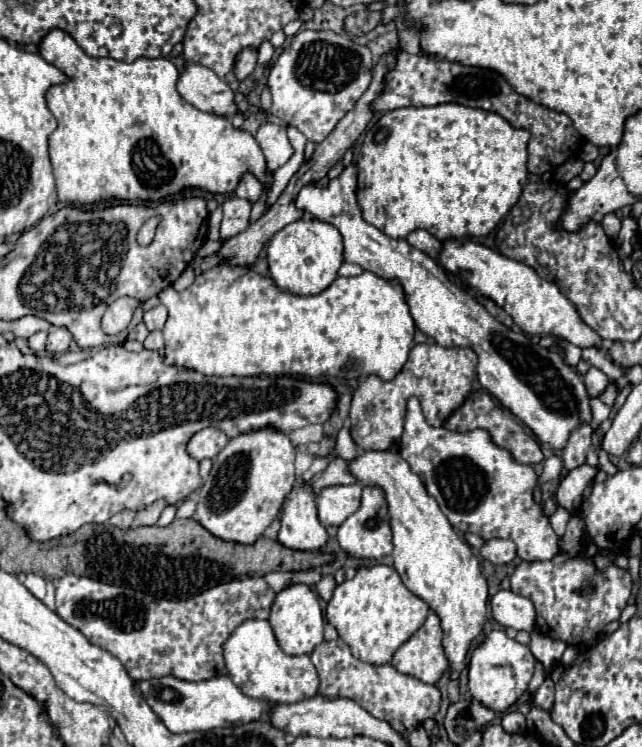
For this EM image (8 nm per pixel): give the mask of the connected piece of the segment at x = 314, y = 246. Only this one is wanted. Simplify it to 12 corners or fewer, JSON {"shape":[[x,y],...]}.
{"shape":[[299,219],[269,241],[281,291],[317,295],[337,279],[341,233]]}

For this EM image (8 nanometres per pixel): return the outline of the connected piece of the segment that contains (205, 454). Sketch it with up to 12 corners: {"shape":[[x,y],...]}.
{"shape":[[215,427],[201,429],[187,445],[193,459],[213,459],[229,437]]}

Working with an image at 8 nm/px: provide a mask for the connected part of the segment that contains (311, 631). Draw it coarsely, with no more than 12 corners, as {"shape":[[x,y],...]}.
{"shape":[[309,585],[285,587],[269,623],[289,655],[311,655],[325,619]]}

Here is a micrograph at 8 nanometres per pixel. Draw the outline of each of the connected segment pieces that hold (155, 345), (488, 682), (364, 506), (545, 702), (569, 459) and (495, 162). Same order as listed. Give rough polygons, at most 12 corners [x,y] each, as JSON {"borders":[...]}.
{"borders":[[[151,331],[143,343],[145,349],[163,351],[163,333]],[[491,631],[471,655],[469,691],[503,713],[527,691],[529,647]],[[363,487],[359,509],[337,539],[359,559],[391,555],[391,517],[385,493]],[[547,677],[535,695],[535,705],[553,709],[553,685]],[[581,423],[563,449],[563,465],[571,471],[585,463],[593,429]],[[457,103],[383,113],[355,157],[389,237],[483,237],[525,129]]]}

